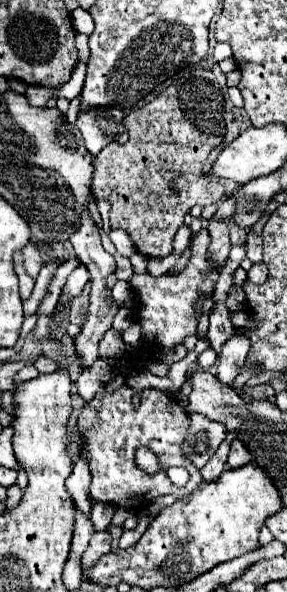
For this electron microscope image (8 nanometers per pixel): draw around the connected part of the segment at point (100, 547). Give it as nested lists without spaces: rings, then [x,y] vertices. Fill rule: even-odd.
[[[103,530],[103,532],[95,532],[91,536],[91,542],[89,542],[89,548],[85,550],[85,556],[83,556],[83,574],[89,576],[91,568],[99,562],[99,558],[103,554],[107,554],[111,550],[111,534],[109,530]]]

